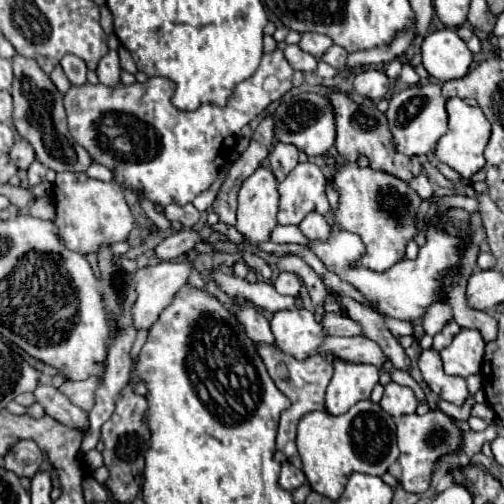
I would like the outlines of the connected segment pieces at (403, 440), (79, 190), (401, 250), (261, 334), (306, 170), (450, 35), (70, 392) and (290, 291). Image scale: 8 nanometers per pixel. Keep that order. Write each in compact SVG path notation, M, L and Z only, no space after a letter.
M429 411L425 415L403 415L397 421L397 441L399 441L399 463L401 463L401 485L409 493L423 493L429 489L429 477L433 473L435 461L451 453L461 443L461 429L443 411Z
M57 173L53 183L53 201L57 207L55 225L61 239L71 251L81 255L95 253L101 245L113 245L125 241L133 229L133 215L125 203L123 189L115 183L103 183L87 177L85 173Z
M359 155L353 163L337 165L333 171L333 181L339 193L339 205L333 211L333 225L343 231L357 233L365 243L363 257L355 263L371 271L387 271L401 259L405 259L405 247L419 233L417 211L423 199L409 187L409 183L369 167L369 161Z
M249 305L249 307L245 307L245 309L233 307L233 311L235 311L235 315L239 317L239 321L245 325L247 335L249 335L253 341L257 341L257 343L261 343L261 345L275 345L273 333L271 333L271 327L269 327L269 321L265 319L265 315L263 315L259 309L255 309L253 305Z
M299 163L285 181L279 183L279 215L277 215L277 223L279 225L297 225L305 219L307 213L321 213L327 215L331 211L327 195L325 195L325 175L321 173L321 169L315 163Z
M449 27L433 31L423 39L421 57L427 73L441 83L463 77L473 61L465 41Z
M89 377L87 381L65 381L59 389L77 407L89 411L93 407L93 393L99 385L99 377Z
M279 273L279 277L275 279L275 289L281 293L281 295L299 295L299 289L301 289L301 281L295 273Z

